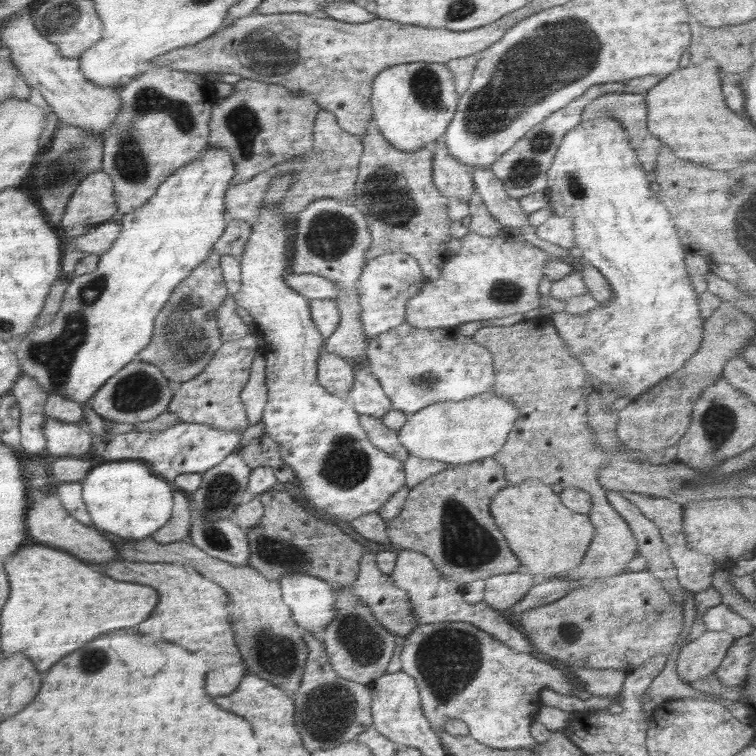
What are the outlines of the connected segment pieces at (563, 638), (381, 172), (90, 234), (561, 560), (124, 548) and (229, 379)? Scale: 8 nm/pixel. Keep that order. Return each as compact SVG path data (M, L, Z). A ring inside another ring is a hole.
M646 570L639 572L620 573L604 581L596 581L590 585L586 585L586 587L572 589L568 594L566 594L566 596L563 596L554 602L522 611L522 614L520 615L522 628L524 628L523 636L526 636L530 643L532 643L534 650L542 658L546 658L549 661L552 661L554 664L564 666L565 668L570 668L571 670L574 670L576 667L592 667L601 669L614 669L625 673L631 673L634 671L634 669L644 664L644 662L647 662L650 658L657 656L657 654L664 653L666 657L666 654L670 653L673 648L673 644L676 643L677 637L682 632L684 627L682 605L676 604L676 602L672 600L672 596L670 596L670 594L664 590L664 586L662 586L660 578L656 578L654 574Z
M374 120L368 122L366 134L364 134L361 142L363 153L359 158L355 205L365 216L371 232L370 235L374 238L374 244L370 244L370 248L366 250L366 262L374 260L376 256L386 254L384 250L402 250L402 252L406 252L406 254L410 254L410 256L414 256L418 260L418 266L420 266L422 274L426 274L424 276L426 282L436 280L442 274L442 270L436 270L436 268L438 266L443 267L444 260L450 258L450 254L446 254L449 250L446 248L446 244L450 240L450 226L452 226L453 220L448 217L448 211L446 211L448 199L439 193L433 183L432 158L434 158L434 151L432 151L431 147L424 147L420 148L416 154L414 152L406 154L404 150L394 148L392 144L383 138Z
M102 222L90 228L86 234L76 236L70 242L74 249L86 254L101 255L106 252L120 234L120 224L116 222Z
M538 479L502 488L496 496L492 496L490 503L489 512L518 558L522 570L541 581L576 568L594 538L594 525L588 516L565 508L559 494Z
M144 536L140 539L127 539L126 544L117 544L116 549L126 560L138 560L146 563L180 563L186 567L192 567L208 577L208 579L222 585L226 593L238 598L240 602L248 604L246 610L250 610L250 618L254 620L234 620L232 630L236 632L236 644L240 648L242 660L246 662L247 674L258 676L281 688L288 695L300 688L306 660L310 653L306 641L304 640L305 630L296 624L296 619L292 616L289 606L286 606L280 598L280 583L277 580L267 579L249 564L246 566L234 566L213 556L208 556L206 552L200 550L191 542L180 541L170 544L160 544L151 536Z
M248 332L248 335L238 340L224 341L199 376L176 386L167 411L185 422L206 424L216 430L234 430L234 433L242 435L249 426L247 409L241 400L241 394L248 385L250 367L258 348L255 332Z

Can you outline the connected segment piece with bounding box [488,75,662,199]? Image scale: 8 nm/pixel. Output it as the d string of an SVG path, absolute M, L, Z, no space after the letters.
M650 75L591 86L580 97L572 100L564 108L552 113L552 116L548 116L544 122L540 122L540 124L536 124L534 128L531 128L488 169L495 175L495 178L504 183L504 189L506 189L506 193L508 193L510 198L521 199L534 192L545 191L547 188L546 181L548 181L547 173L552 160L554 160L554 154L556 154L566 132L570 132L572 128L576 128L582 122L582 111L586 108L586 105L590 104L596 97L607 95L608 93L645 93L653 86L656 86L661 79L660 76Z

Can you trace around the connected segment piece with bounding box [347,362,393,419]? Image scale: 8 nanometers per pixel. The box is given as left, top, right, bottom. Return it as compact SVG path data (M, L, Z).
M352 364L356 378L350 390L347 401L352 404L355 412L376 419L382 419L393 409L390 398L387 398L376 377L371 373L369 366Z

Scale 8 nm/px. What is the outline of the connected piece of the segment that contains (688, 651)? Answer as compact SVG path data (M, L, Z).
M706 631L700 637L686 643L678 654L677 676L690 684L708 673L714 673L726 657L735 638L724 631Z

